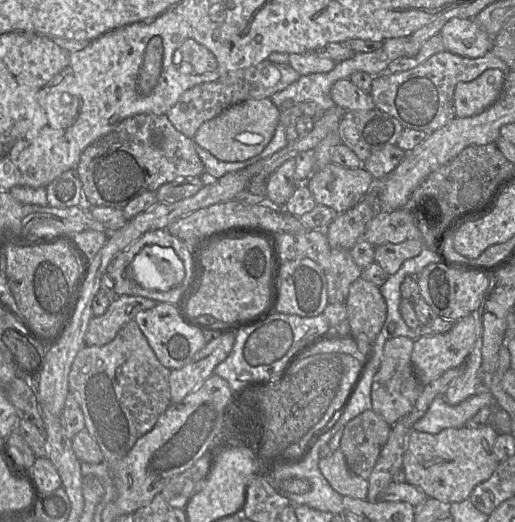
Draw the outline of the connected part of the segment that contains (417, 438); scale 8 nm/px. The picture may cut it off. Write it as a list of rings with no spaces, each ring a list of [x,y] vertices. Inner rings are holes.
[[[489,425],[480,428],[447,428],[437,434],[410,431],[403,455],[406,483],[420,488],[428,498],[455,503],[469,499],[476,485],[491,477],[499,460],[493,447],[498,433]]]

